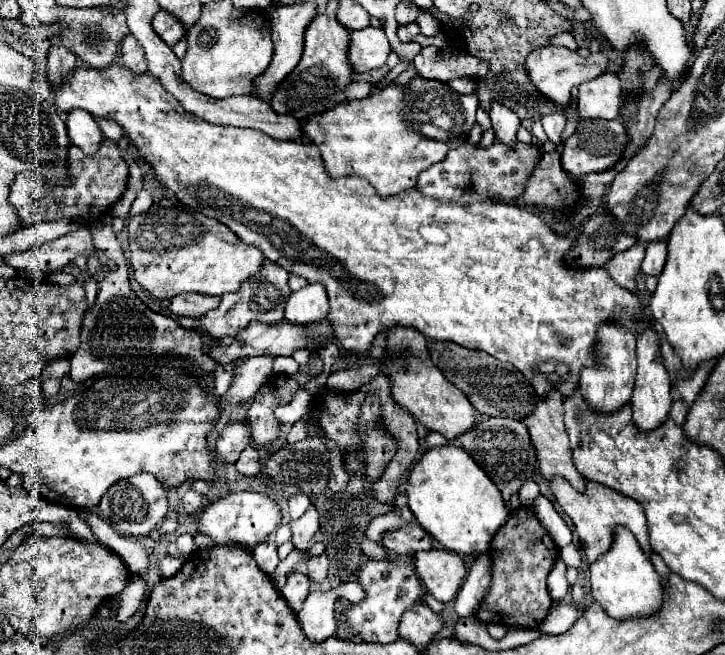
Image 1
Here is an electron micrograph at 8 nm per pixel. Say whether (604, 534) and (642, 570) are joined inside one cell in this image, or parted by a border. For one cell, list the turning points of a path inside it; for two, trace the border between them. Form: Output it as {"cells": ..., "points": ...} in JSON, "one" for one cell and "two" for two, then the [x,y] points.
{"cells":"two","points":[[600,557],[604,556],[605,554],[608,554],[608,551],[610,551],[612,545],[615,544],[615,534],[617,534],[618,529],[626,528]]}

